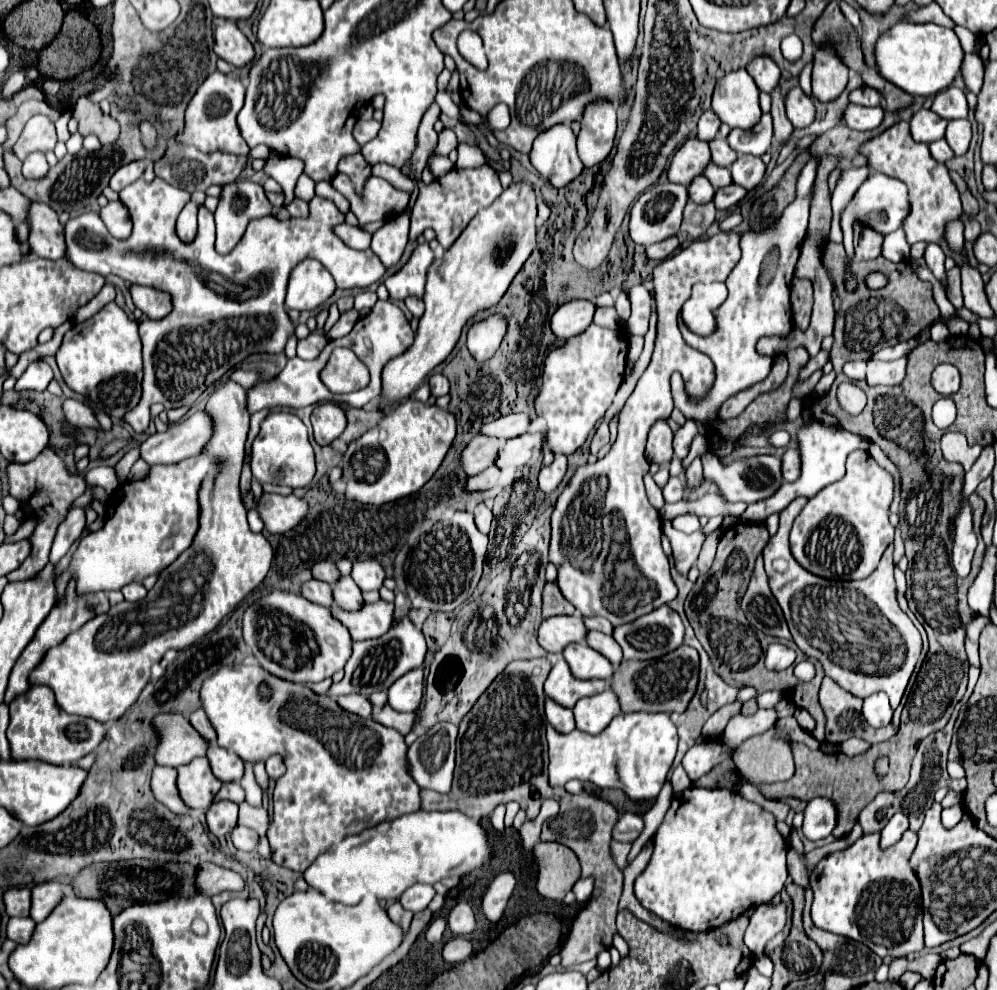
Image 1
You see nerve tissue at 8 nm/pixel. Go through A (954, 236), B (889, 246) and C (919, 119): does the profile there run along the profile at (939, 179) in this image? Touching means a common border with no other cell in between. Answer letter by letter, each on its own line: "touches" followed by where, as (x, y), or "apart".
A: touches (944, 239)
B: touches (904, 237)
C: touches (913, 138)

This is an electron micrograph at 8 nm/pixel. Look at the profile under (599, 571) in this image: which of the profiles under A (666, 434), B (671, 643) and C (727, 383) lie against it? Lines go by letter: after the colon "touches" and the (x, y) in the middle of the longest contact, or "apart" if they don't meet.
A: touches (647, 436)
B: touches (641, 615)
C: touches (681, 373)

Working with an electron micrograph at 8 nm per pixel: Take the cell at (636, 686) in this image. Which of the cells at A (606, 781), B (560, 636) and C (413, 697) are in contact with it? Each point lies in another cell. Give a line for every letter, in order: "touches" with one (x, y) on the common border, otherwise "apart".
A: touches (648, 712)
B: apart
C: apart

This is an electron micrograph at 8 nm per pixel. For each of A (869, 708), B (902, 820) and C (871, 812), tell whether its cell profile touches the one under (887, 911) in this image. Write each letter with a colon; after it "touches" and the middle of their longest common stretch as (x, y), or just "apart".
A: apart
B: touches (892, 843)
C: touches (871, 832)

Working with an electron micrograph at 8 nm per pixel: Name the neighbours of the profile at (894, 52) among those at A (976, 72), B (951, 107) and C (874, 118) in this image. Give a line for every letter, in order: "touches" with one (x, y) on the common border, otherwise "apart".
A: touches (961, 62)
B: touches (942, 90)
C: apart

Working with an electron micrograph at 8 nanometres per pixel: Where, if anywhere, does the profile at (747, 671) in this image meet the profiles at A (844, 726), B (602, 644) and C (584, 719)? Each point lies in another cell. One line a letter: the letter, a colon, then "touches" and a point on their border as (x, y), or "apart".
A: touches (821, 707)
B: apart
C: apart

